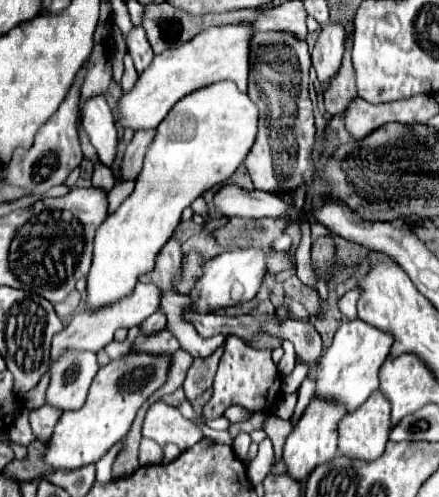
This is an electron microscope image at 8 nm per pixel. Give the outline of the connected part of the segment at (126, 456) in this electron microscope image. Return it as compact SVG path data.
M145 401L143 407L139 409L127 437L125 437L125 445L123 449L117 453L115 463L113 463L113 479L123 479L129 477L135 469L139 469L139 459L137 459L137 449L139 449L139 441L141 441L141 425L143 425L143 417L145 411L151 403Z

